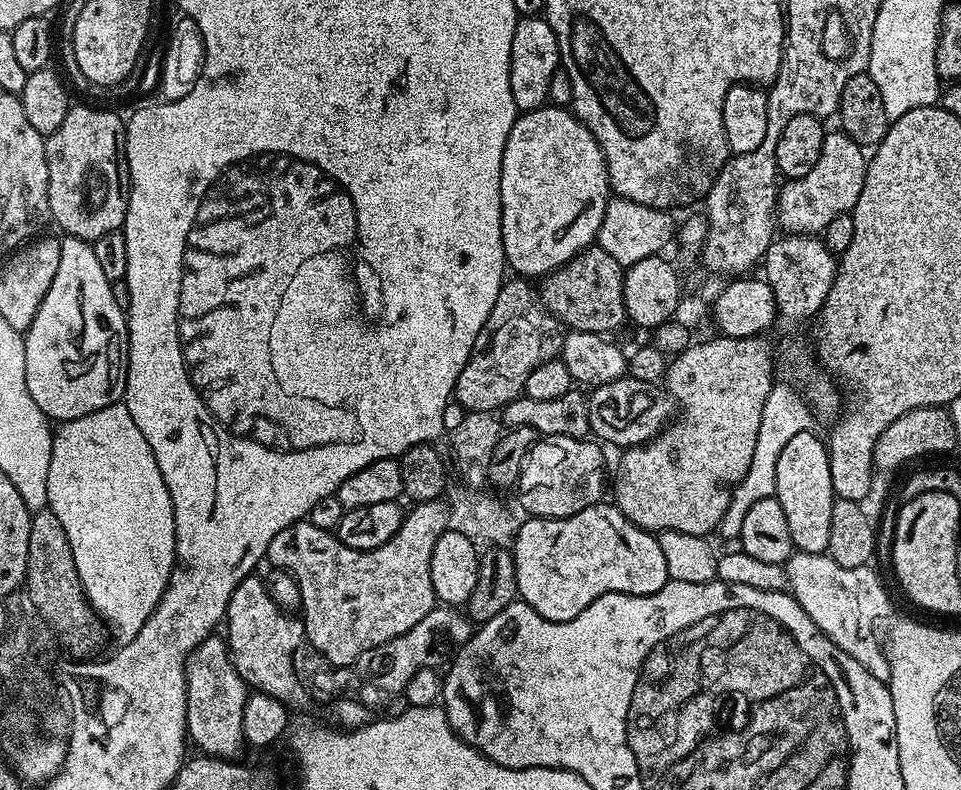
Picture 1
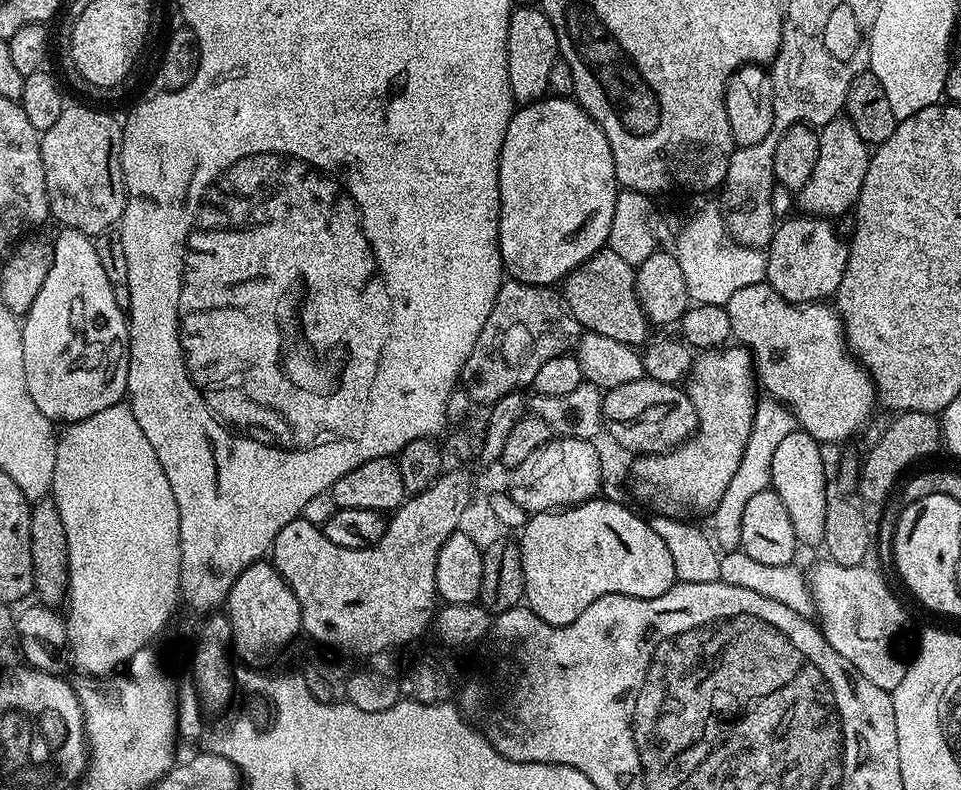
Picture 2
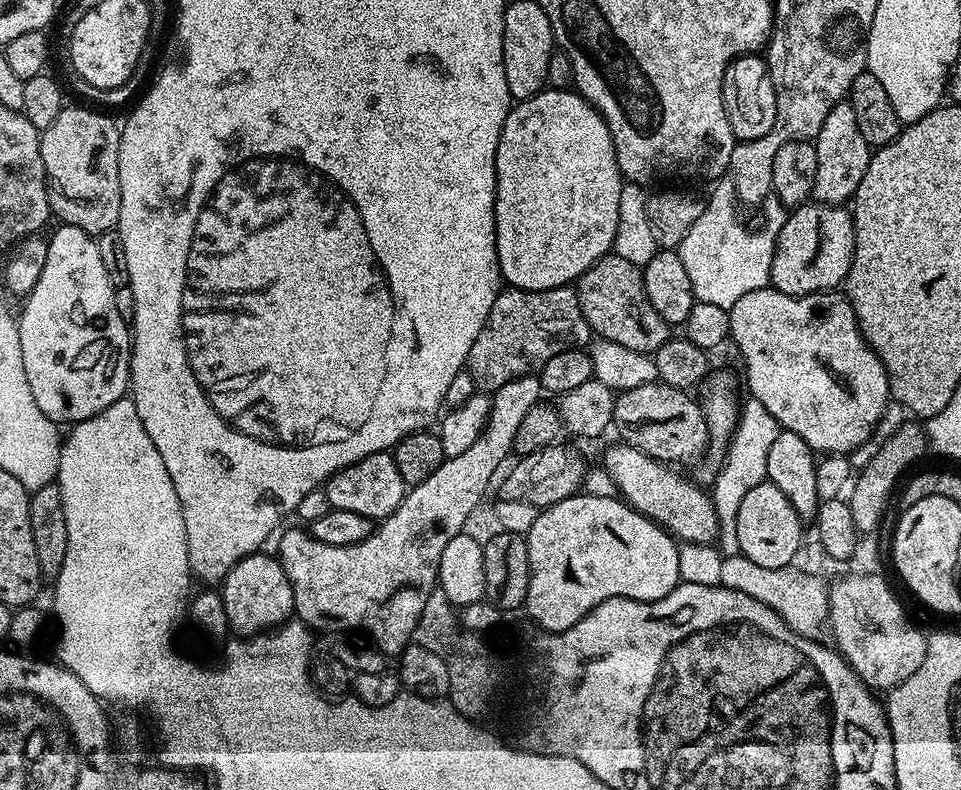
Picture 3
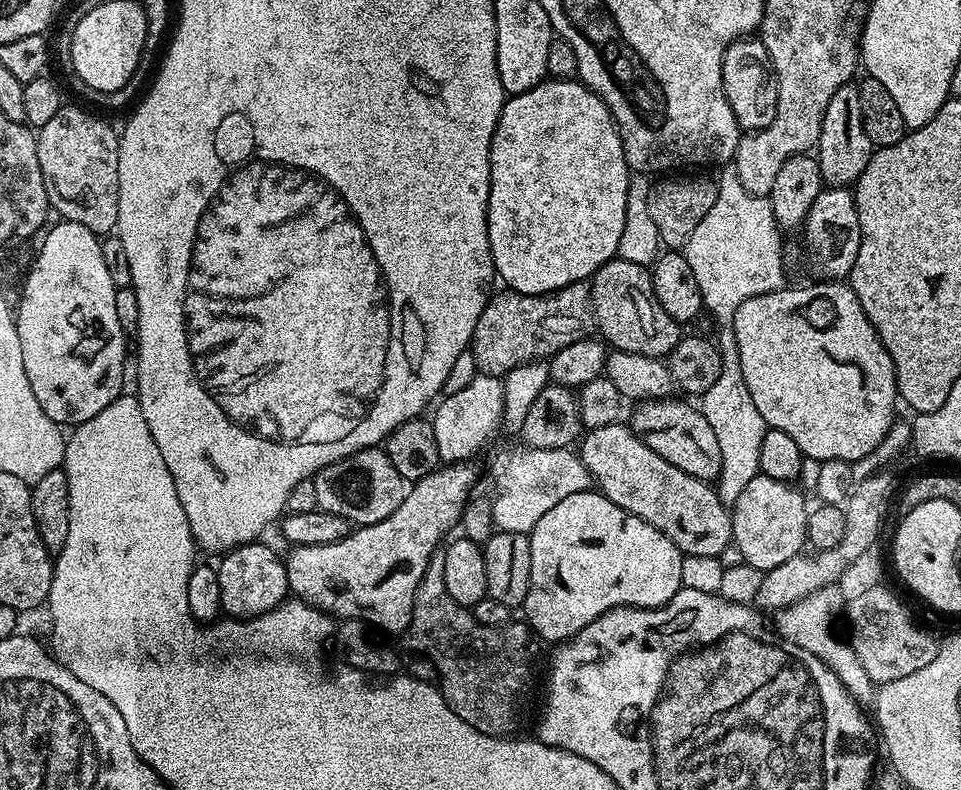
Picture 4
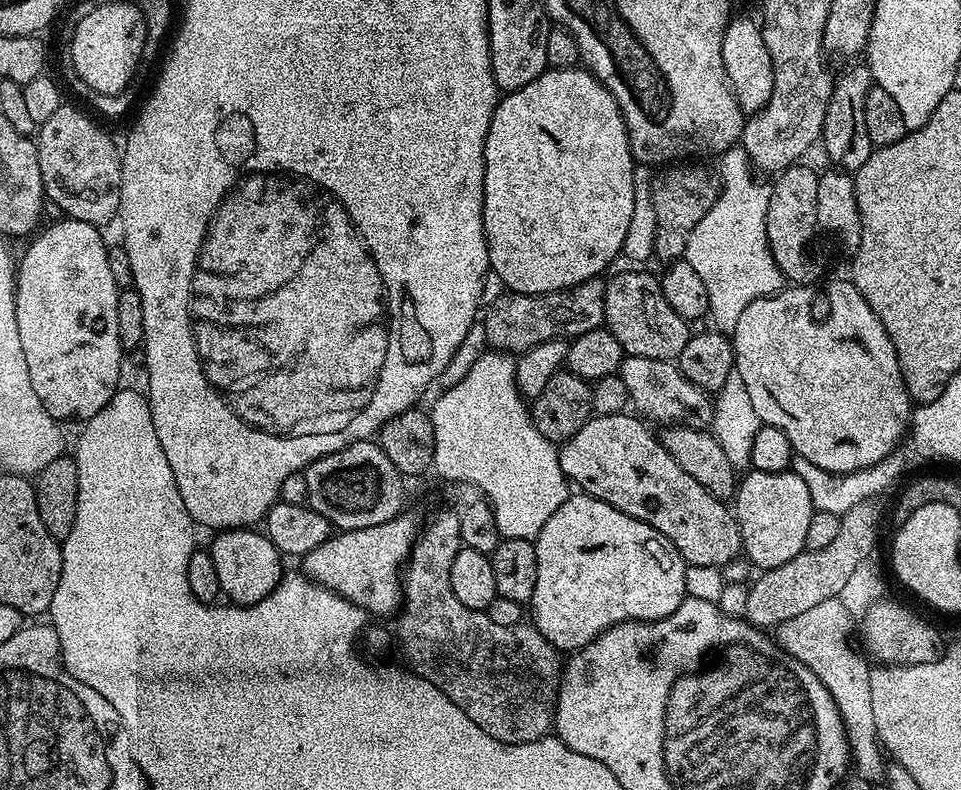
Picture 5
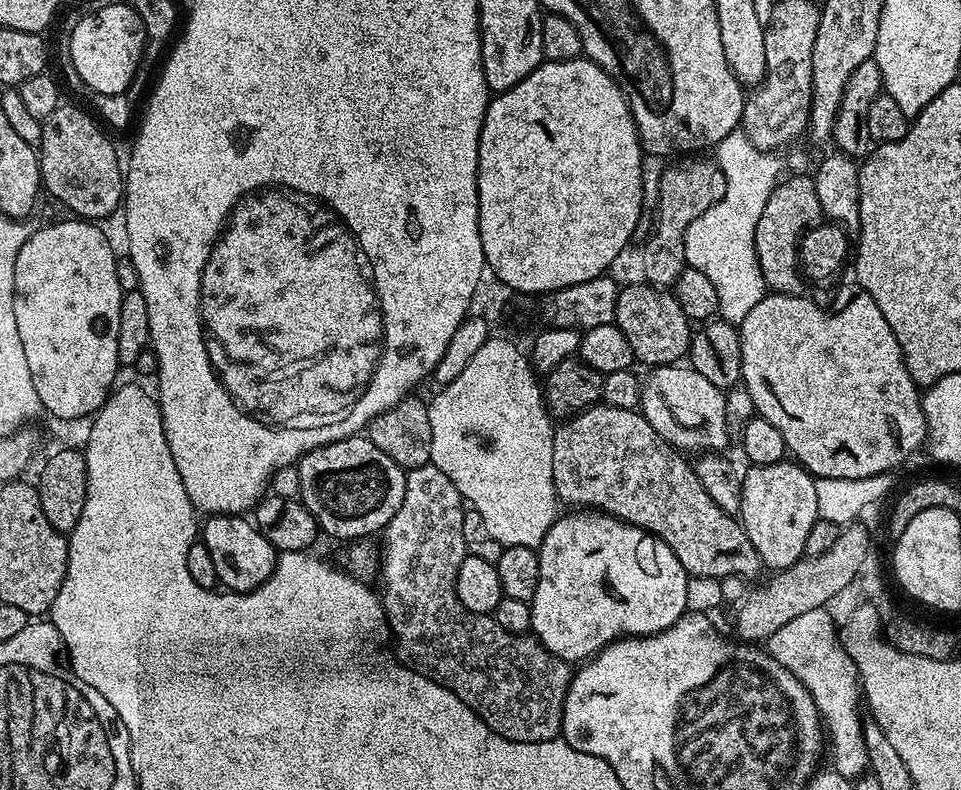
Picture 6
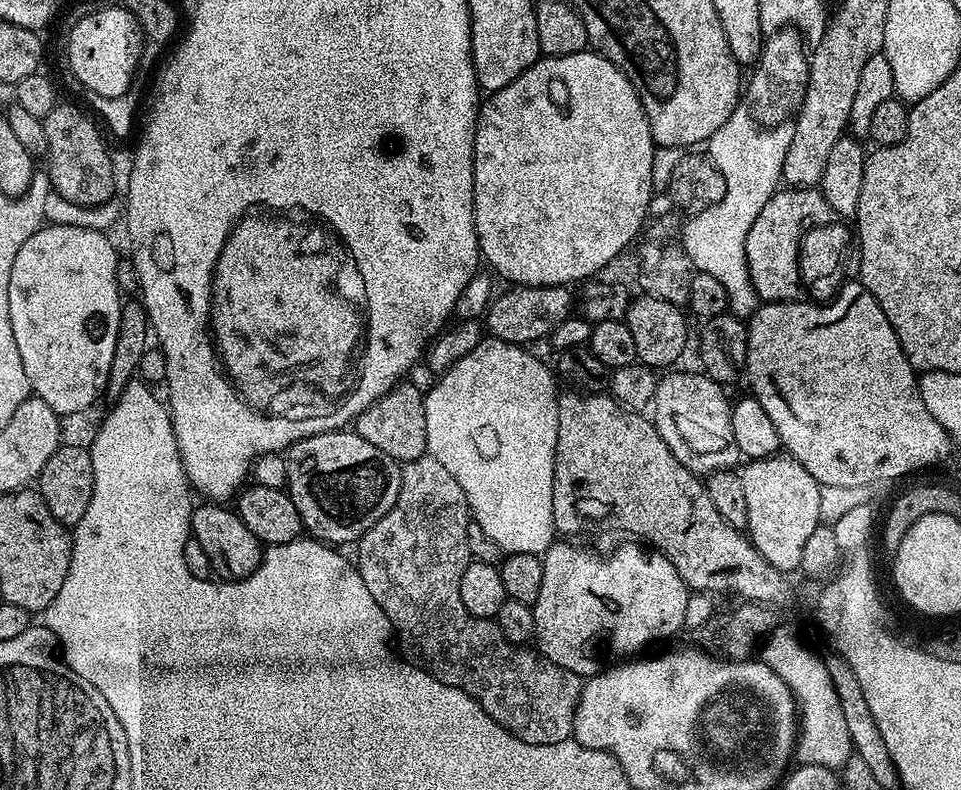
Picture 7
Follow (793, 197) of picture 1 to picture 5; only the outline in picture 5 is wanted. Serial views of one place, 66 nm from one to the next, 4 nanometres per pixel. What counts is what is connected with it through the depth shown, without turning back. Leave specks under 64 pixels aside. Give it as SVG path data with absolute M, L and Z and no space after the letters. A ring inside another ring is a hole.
M856 62L853 68L848 68L844 73L835 77L830 102L826 106L822 145L824 152L833 160L837 169L849 174L855 173L862 167L866 158L874 151L870 142L870 134L866 134L866 94L874 87L871 70L867 63Z

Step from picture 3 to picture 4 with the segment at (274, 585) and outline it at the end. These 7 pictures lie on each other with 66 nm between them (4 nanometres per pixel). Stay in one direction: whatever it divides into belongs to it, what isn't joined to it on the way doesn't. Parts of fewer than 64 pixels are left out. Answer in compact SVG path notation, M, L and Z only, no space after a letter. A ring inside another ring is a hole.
M264 542L240 544L237 548L232 548L219 557L220 564L218 563L216 573L218 574L218 586L222 586L220 606L229 617L238 620L249 620L274 610L278 605L283 604L285 600L289 599L290 589L285 561L274 549L267 548L266 545L260 543Z

